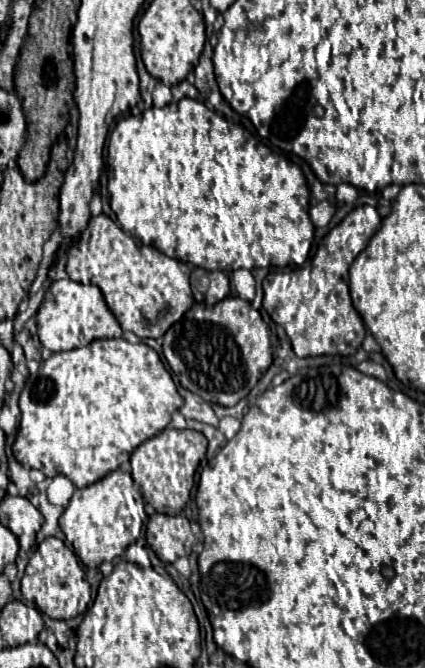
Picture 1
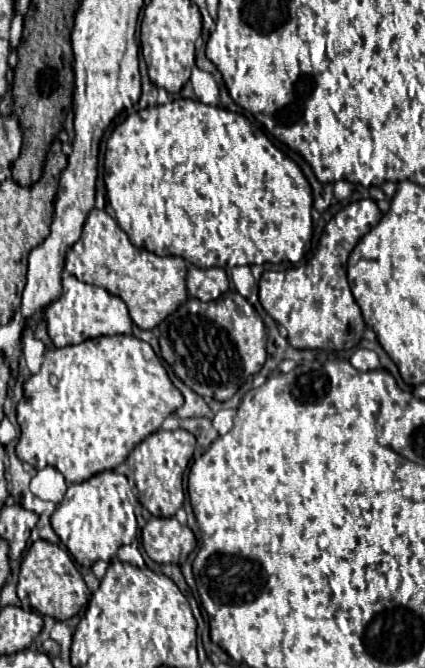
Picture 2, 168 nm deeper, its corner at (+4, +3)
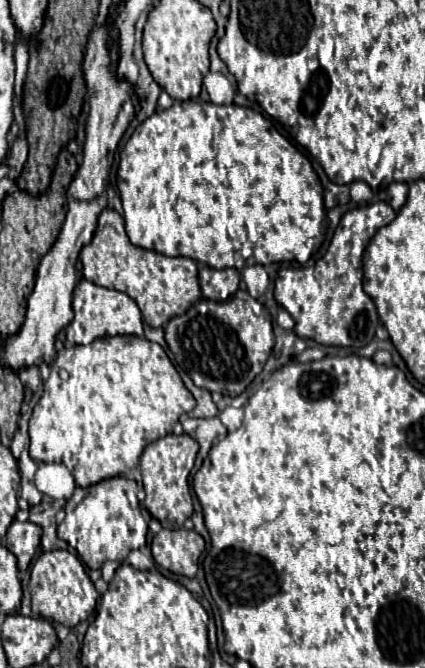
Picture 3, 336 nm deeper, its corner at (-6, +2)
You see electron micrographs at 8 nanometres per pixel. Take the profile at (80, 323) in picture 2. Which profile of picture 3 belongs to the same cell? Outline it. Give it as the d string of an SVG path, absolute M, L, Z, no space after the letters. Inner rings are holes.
M81 279L73 293L73 321L67 327L67 341L71 345L89 345L97 337L107 335L137 335L143 337L143 319L137 303L121 291L99 287L87 279Z

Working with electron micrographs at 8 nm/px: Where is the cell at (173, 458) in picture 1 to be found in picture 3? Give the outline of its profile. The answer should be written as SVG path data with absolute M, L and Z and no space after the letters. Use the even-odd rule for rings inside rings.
M171 433L147 445L141 455L142 482L147 495L142 506L167 529L183 527L185 519L193 513L193 499L189 493L189 473L195 465L197 451L199 443L193 437L189 437L187 433L183 435Z

